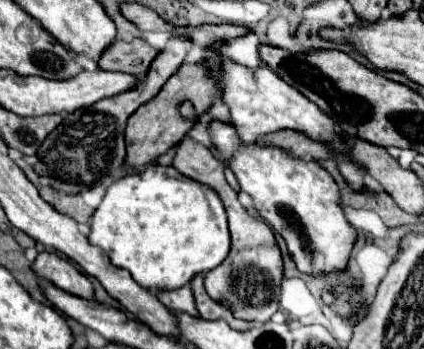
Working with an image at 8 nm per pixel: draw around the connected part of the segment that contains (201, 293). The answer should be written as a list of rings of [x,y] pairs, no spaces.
[[[195,275],[191,279],[191,289],[193,289],[193,295],[195,295],[195,305],[197,305],[197,311],[203,319],[225,319],[233,329],[237,331],[247,331],[249,327],[253,327],[249,321],[241,321],[241,319],[235,319],[233,313],[223,305],[223,303],[217,303],[213,301],[205,287],[203,287],[203,275]]]

